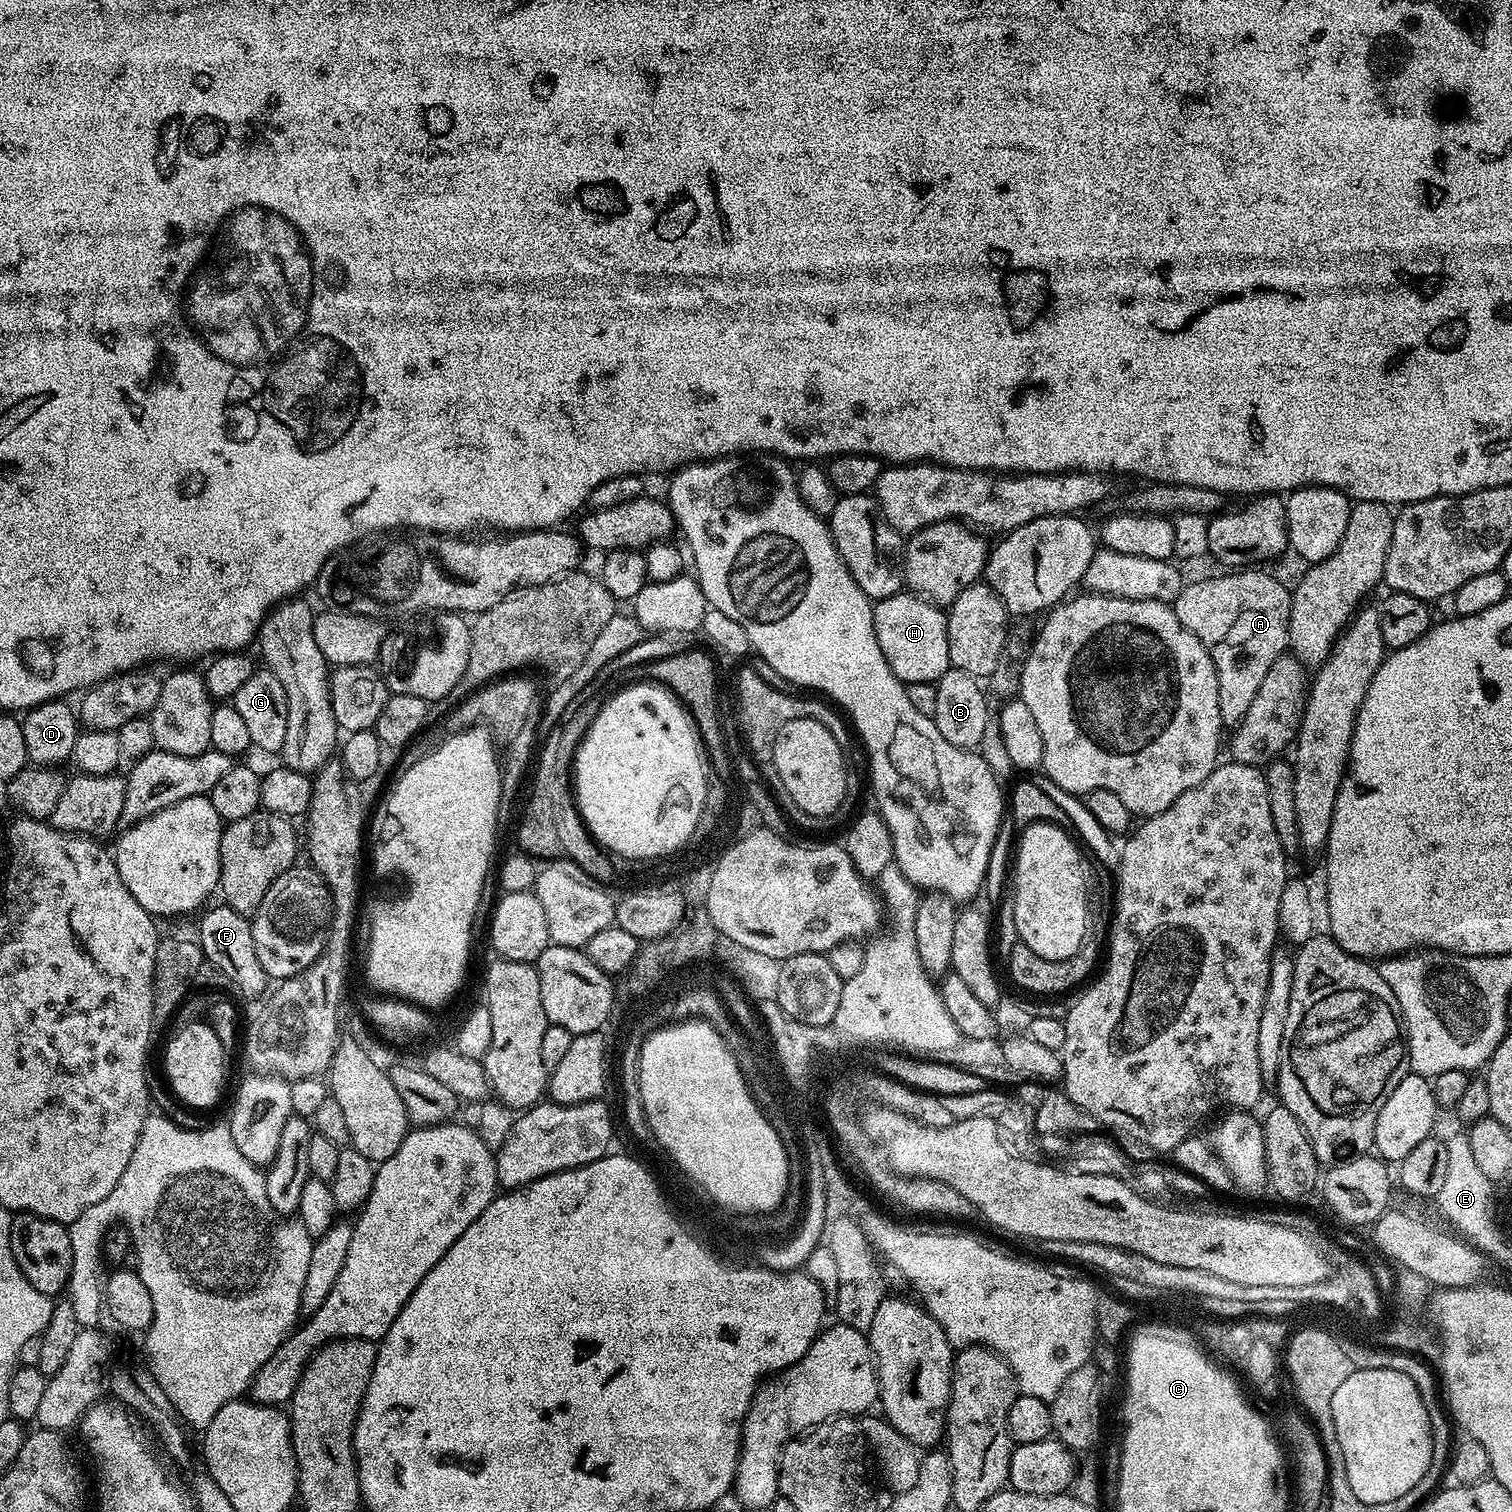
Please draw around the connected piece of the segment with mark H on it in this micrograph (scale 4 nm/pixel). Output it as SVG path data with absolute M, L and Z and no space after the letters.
M901 590L898 594L894 594L885 600L875 601L872 609L874 634L878 638L878 646L882 646L882 654L886 658L886 662L890 662L890 670L894 670L894 674L899 680L935 684L950 667L947 658L950 654L948 618L944 614L936 616L936 612L938 612L937 605L908 590Z

